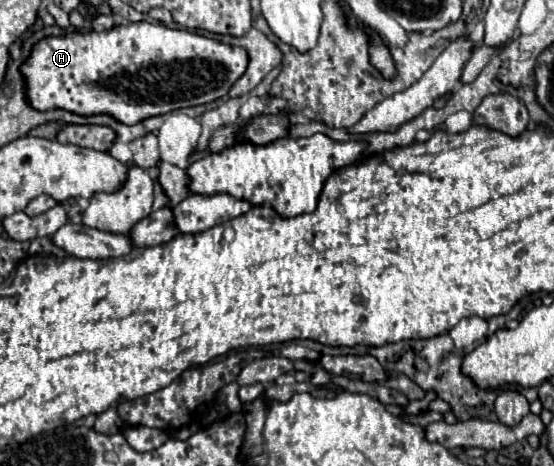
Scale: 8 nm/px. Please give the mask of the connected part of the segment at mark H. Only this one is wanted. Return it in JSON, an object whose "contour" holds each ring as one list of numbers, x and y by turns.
{"contour":[[145,20,141,22,131,22,131,24,119,24,119,26,113,26,105,32,87,32,87,34,81,34,81,32,67,32,67,34,61,34,61,36,47,36,47,38,41,38,37,44,33,44,29,56,25,58,25,62,19,66,19,72,23,74,23,80,25,80,25,98,27,98,27,104,33,108,33,110,55,110,55,108,61,108,61,110,67,110,67,112,73,112,73,114,79,114,79,116,93,116,93,114,107,114,107,116,113,116,117,122,125,124,125,126,133,126,133,124,139,124,141,120,147,120,151,116,161,116,161,114,167,114,167,112,173,112,173,110,179,110,179,108,187,108,187,106,199,106,199,104,207,104,207,102,213,102,221,96,225,96,229,92,229,88,235,84,235,80,239,80,243,76,247,68,247,52,243,48,237,48,237,46,229,46,229,44,221,44,213,38,205,38,205,36,199,36,199,34,191,34,187,30,177,30,177,28,167,28,163,24,149,24]]}

